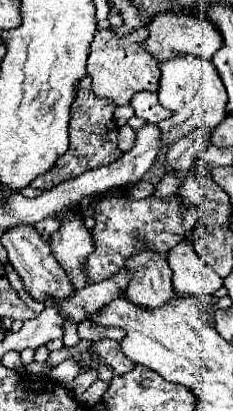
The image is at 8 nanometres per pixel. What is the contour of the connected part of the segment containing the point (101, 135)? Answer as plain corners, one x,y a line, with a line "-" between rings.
79,85
77,97
73,101
71,107
71,121
69,121
69,149
65,151
65,155
61,155
57,159
57,163
53,165
51,171
47,171
45,175
39,175
31,187
37,189
51,189
55,185
59,185
61,181
73,179
89,169
97,169
101,165
107,165
111,161
115,161
117,157
121,157
121,151
117,149
117,125
113,121
113,111
115,111
115,103
107,101
107,99
99,99
91,93
91,89
85,89
85,85

